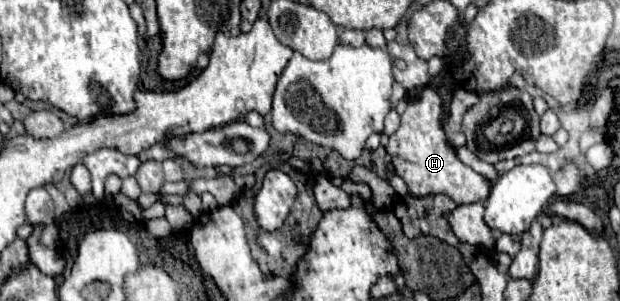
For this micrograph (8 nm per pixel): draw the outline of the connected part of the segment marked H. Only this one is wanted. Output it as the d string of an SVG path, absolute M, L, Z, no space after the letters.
M423 88L421 94L417 96L417 100L411 100L401 116L401 126L397 128L395 134L389 136L389 144L387 144L387 154L393 158L393 166L397 170L397 176L401 176L409 188L409 194L413 198L425 198L431 194L445 194L449 196L455 204L473 204L473 202L485 202L491 190L491 182L477 174L473 168L465 166L459 158L455 148L449 144L443 124L441 124L441 98L433 88Z

